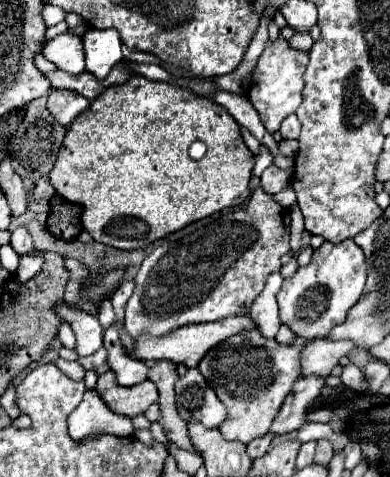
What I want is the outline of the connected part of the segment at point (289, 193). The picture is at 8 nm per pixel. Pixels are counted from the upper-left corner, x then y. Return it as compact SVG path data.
M289 185L289 187L285 187L283 191L279 191L277 195L273 195L275 197L275 201L279 203L279 205L283 205L283 207L291 207L291 203L295 203L295 191L293 191L293 187Z

